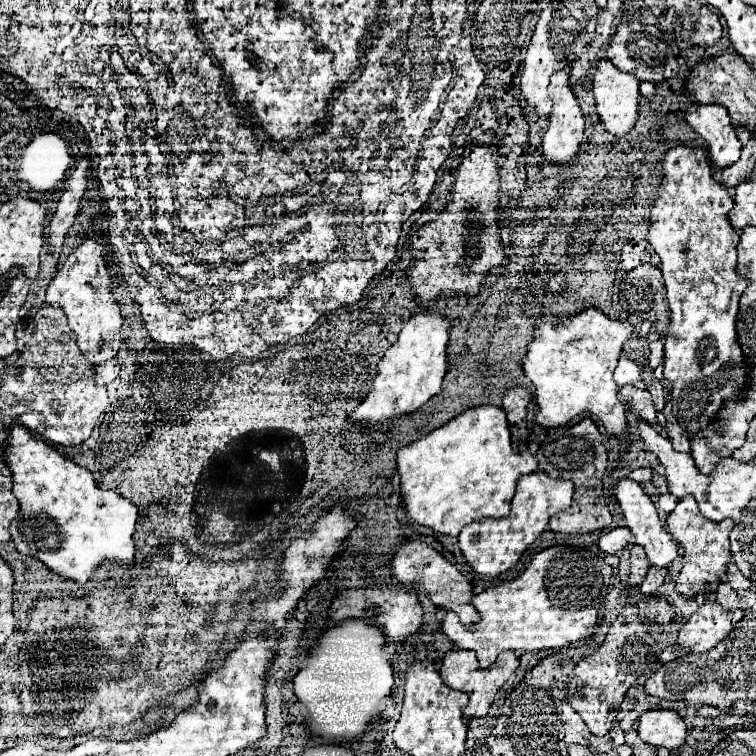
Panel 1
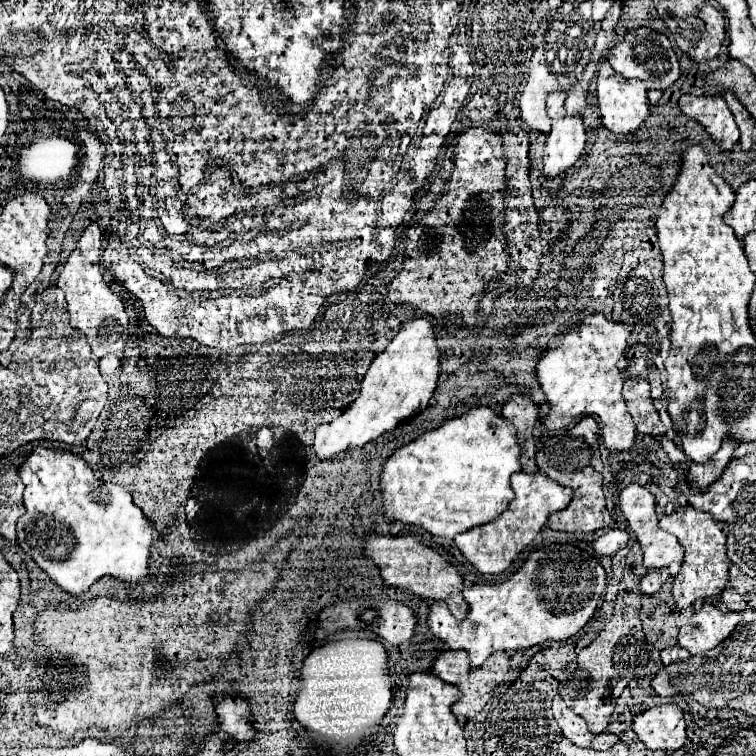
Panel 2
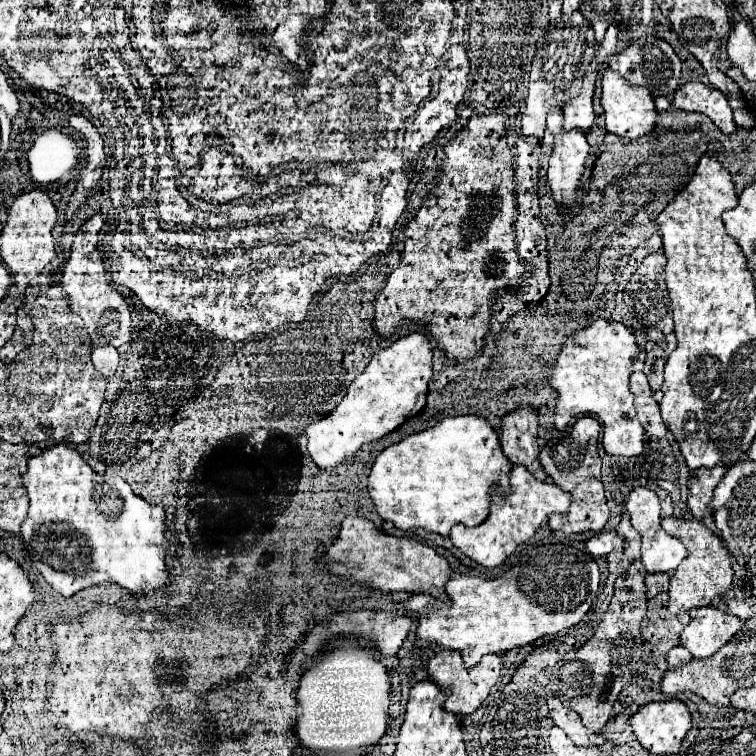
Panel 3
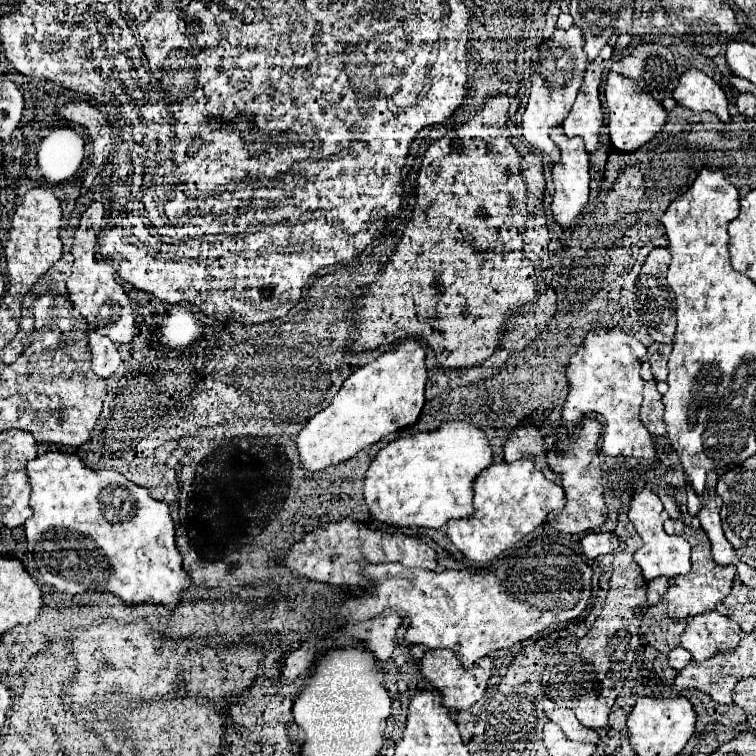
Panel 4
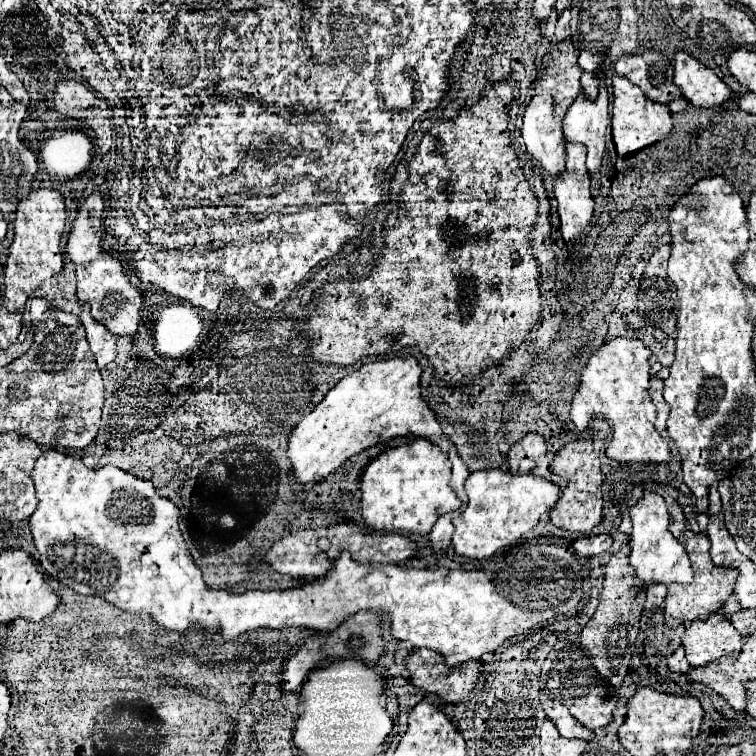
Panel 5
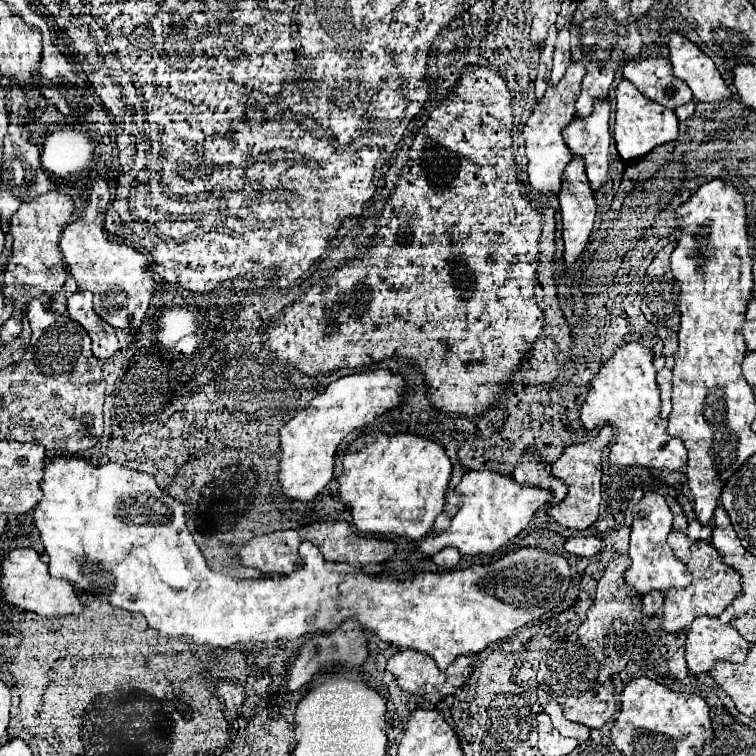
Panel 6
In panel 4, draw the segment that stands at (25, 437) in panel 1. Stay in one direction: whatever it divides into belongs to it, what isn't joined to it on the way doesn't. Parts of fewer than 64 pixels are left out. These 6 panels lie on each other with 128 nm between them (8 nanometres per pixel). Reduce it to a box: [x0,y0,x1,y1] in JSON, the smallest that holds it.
[24,452,190,610]

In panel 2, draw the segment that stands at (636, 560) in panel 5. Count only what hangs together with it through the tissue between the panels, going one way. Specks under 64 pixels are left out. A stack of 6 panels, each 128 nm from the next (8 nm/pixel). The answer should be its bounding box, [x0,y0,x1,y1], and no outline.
[620,484,684,568]

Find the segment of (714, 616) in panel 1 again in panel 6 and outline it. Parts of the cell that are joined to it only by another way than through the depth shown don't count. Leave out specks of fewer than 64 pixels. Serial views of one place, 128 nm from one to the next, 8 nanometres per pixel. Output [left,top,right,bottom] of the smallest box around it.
[686,616,750,672]

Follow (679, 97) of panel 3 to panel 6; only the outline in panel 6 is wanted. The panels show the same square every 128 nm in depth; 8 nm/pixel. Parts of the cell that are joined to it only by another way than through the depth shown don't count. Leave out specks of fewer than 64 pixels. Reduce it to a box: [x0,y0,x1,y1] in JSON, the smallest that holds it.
[668,32,730,102]

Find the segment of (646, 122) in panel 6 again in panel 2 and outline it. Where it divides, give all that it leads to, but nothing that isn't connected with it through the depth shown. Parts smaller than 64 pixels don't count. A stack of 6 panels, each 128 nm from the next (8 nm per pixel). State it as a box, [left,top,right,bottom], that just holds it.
[596,62,648,134]

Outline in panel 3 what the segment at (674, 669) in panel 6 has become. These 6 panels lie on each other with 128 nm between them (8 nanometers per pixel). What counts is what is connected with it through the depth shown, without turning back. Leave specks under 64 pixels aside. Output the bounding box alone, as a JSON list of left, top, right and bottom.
[666,646,692,668]

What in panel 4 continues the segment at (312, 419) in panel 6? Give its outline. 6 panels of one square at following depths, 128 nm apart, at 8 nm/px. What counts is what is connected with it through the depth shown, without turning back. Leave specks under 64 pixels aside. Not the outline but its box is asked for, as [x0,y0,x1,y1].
[296,340,428,470]

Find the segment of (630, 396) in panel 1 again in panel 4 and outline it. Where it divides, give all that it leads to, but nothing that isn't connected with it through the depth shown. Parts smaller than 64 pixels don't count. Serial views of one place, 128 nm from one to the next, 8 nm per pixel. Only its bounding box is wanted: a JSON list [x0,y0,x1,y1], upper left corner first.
[640,380,666,436]

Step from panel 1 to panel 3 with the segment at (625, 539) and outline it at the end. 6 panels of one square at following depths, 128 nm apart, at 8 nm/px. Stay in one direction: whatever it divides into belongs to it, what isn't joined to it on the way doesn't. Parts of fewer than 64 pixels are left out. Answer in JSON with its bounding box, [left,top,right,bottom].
[586,532,624,558]

